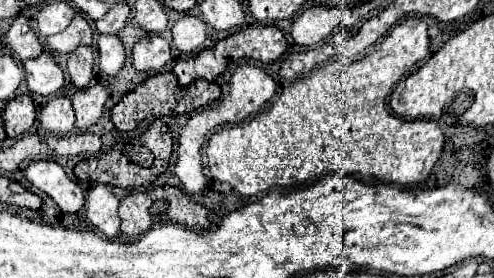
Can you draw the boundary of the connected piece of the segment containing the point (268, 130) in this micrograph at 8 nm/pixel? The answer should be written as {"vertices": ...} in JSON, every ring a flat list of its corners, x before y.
{"vertices":[[407,18,397,24,389,36,385,36,365,58,343,66,339,62,327,64,315,70,309,78,299,80,285,88,285,92,273,102,273,106,257,114,251,122,223,128,209,136,205,144,207,166,215,180,231,184,243,196,257,196,273,188,295,188,305,182,315,182,319,176,339,172,357,178,375,176,379,182,413,186,425,182,433,164,439,160,445,144,445,136,437,122,427,119,403,120,389,114,387,96,393,86,413,66,421,64,429,54,427,22,421,18]]}

